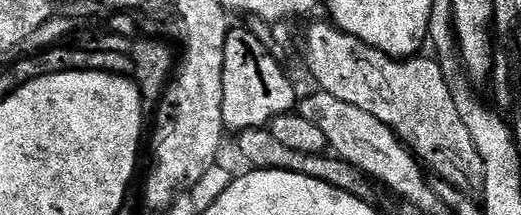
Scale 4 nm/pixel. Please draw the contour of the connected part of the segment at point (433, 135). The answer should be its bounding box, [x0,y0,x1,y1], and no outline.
[305,22,484,198]

